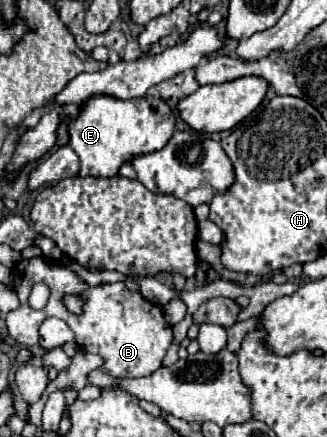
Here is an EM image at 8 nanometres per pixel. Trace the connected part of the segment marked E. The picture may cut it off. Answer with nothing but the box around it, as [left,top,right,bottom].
[69,94,175,178]

